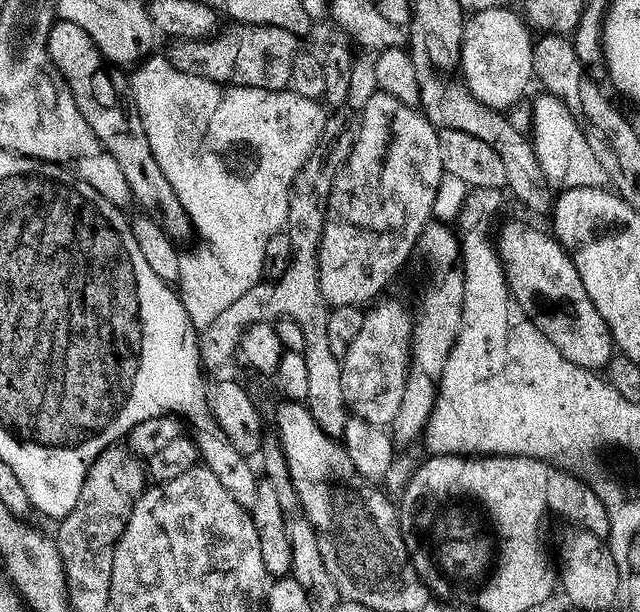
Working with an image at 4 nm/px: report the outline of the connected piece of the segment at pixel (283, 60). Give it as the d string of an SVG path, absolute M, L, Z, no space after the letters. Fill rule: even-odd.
M238 26L235 32L221 33L222 41L218 38L205 40L179 40L171 43L170 49L164 52L172 66L182 68L193 76L205 76L208 80L216 80L220 84L231 86L245 86L247 88L263 88L264 90L276 90L281 92L290 88L292 78L292 62L300 51L299 37L293 36L288 30L279 28L267 28L265 26Z

